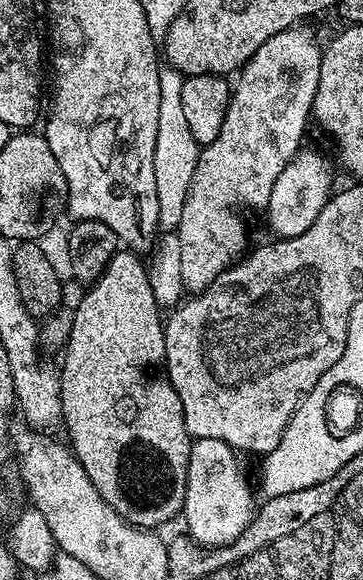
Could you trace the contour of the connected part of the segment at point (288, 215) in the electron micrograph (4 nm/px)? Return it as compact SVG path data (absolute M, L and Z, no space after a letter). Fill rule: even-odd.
M302 148L289 161L287 168L279 172L279 180L275 180L275 188L271 188L271 200L266 204L263 216L269 220L269 226L278 239L303 236L311 224L315 224L315 216L323 212L331 197L333 174L329 171L329 162L317 150Z

